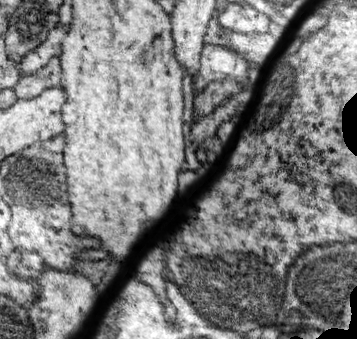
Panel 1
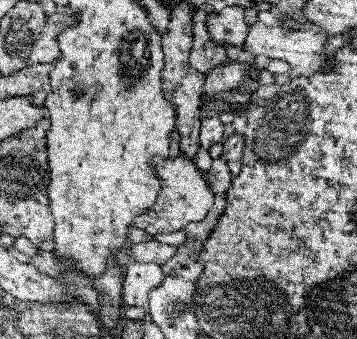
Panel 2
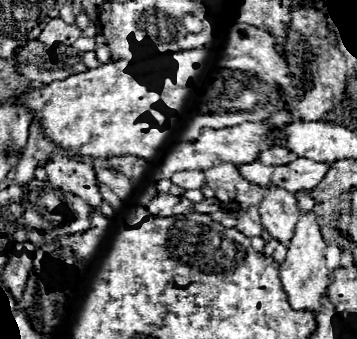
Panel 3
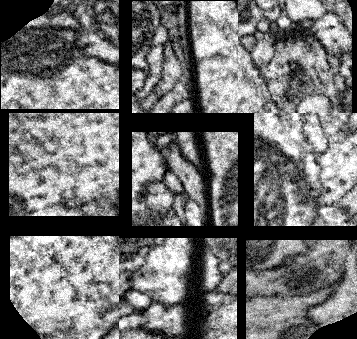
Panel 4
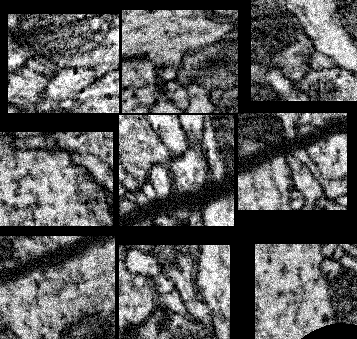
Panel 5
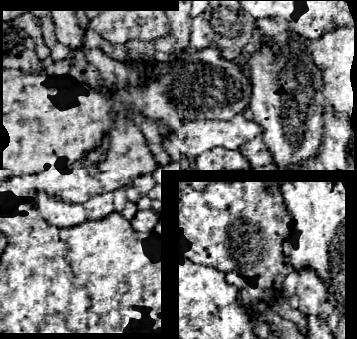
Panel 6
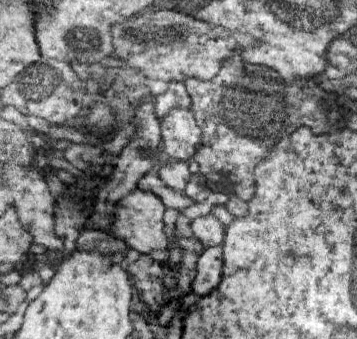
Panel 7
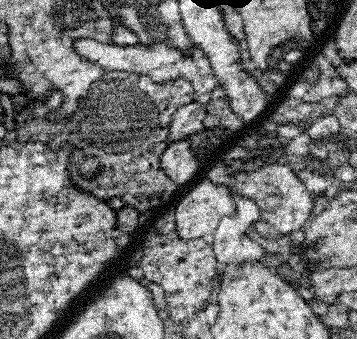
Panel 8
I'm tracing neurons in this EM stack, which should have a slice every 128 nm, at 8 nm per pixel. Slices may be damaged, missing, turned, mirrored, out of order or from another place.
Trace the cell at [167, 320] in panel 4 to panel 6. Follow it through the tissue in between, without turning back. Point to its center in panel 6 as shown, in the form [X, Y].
[311, 292]

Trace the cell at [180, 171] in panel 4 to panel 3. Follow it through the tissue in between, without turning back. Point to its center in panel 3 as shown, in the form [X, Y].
[234, 144]

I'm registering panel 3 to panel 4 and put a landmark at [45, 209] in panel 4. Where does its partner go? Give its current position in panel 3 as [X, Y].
[157, 317]

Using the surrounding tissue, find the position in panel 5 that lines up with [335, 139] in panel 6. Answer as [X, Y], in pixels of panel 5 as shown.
[177, 28]

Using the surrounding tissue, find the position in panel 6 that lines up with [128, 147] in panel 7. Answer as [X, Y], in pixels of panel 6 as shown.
[184, 117]

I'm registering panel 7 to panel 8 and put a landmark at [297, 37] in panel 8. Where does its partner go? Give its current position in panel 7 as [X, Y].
[75, 23]

